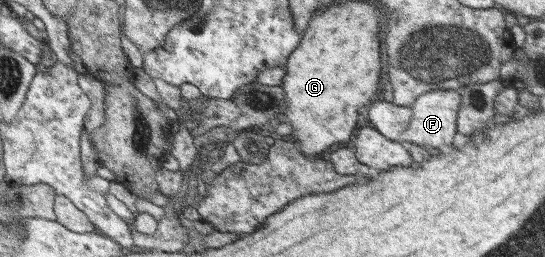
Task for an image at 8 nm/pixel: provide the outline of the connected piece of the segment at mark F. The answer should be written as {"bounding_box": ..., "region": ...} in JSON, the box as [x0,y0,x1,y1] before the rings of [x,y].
{"bounding_box":[398,89,460,149],"region":[[[455,89],[430,90],[418,96],[414,103],[410,104],[411,119],[398,140],[419,147],[433,149],[448,149],[451,147],[452,137],[456,134],[456,117],[460,106],[460,93]]]}

